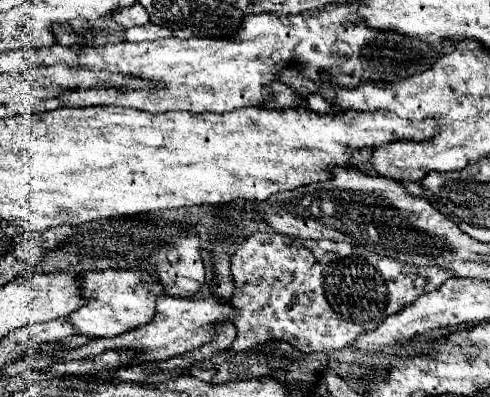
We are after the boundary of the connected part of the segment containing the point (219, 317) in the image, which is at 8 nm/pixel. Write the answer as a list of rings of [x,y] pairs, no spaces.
[[[161,296],[157,300],[157,310],[155,318],[141,326],[135,328],[133,332],[125,332],[115,338],[107,338],[107,346],[111,350],[121,350],[121,348],[133,348],[141,352],[143,358],[133,360],[135,364],[151,362],[151,360],[163,360],[163,358],[173,358],[191,350],[197,350],[199,346],[211,342],[217,334],[217,324],[225,322],[235,322],[235,312],[229,300],[219,300],[215,296],[207,298],[171,298],[171,296]]]

